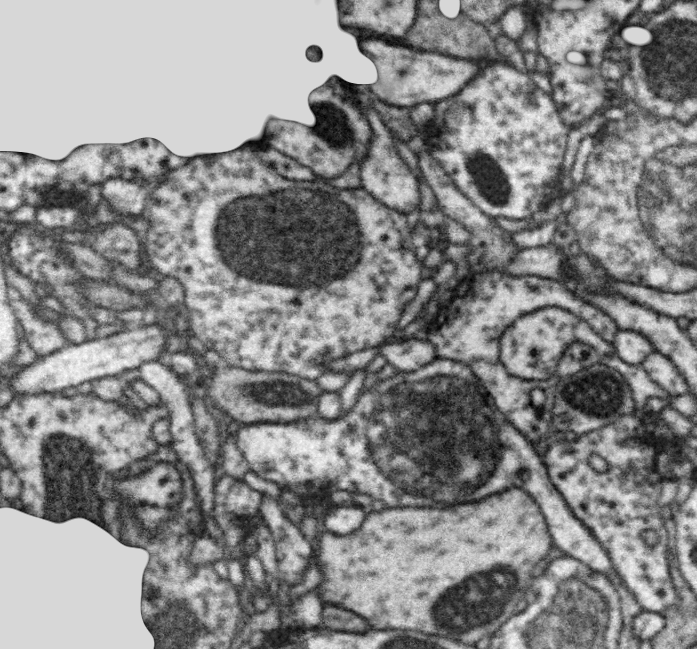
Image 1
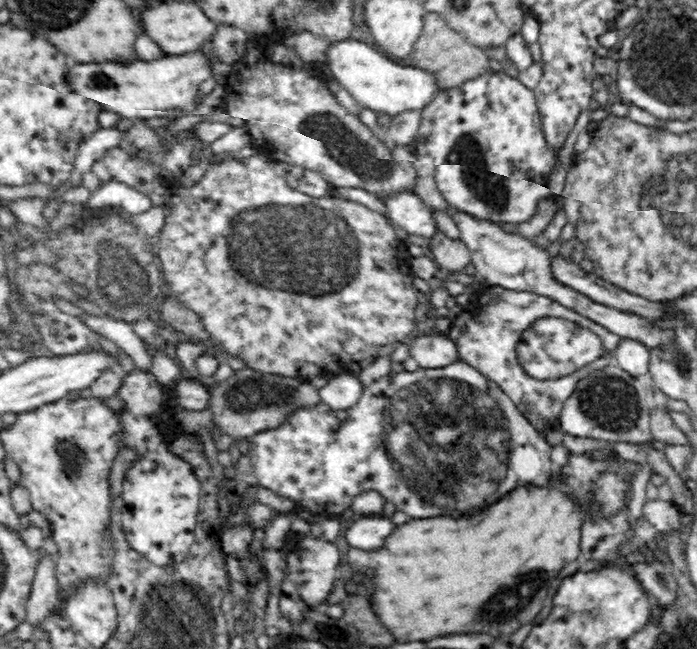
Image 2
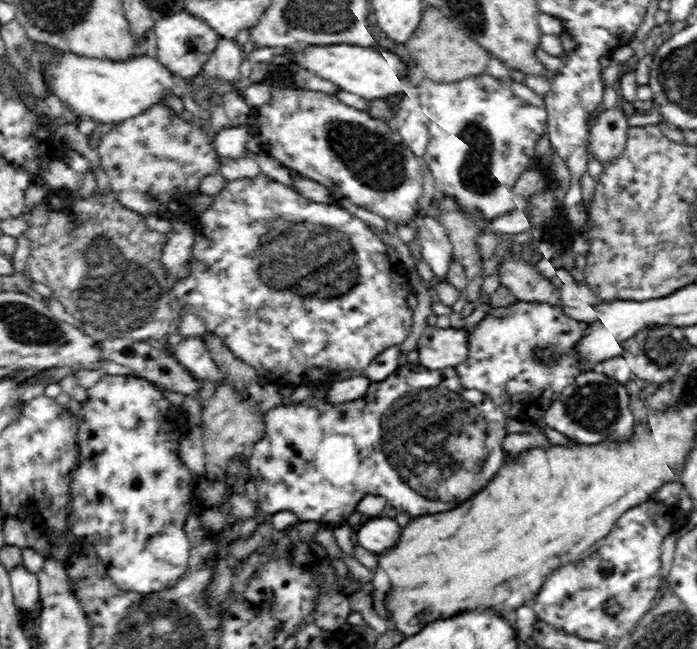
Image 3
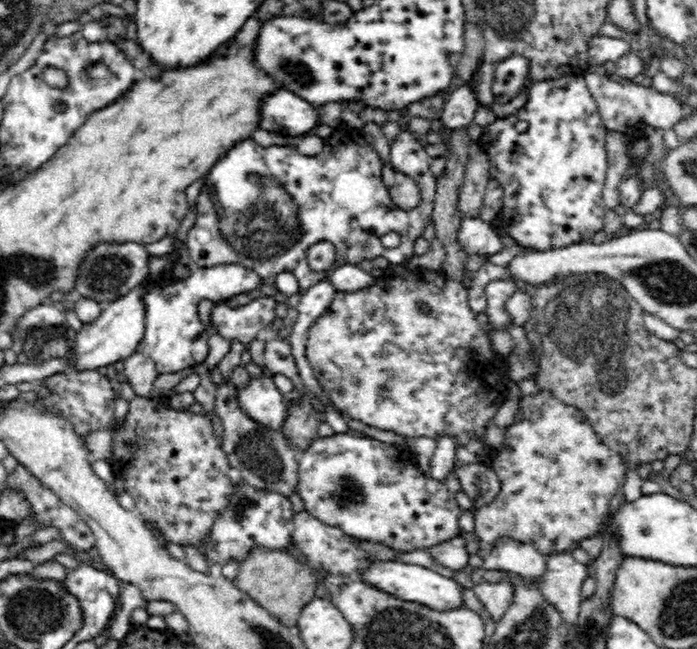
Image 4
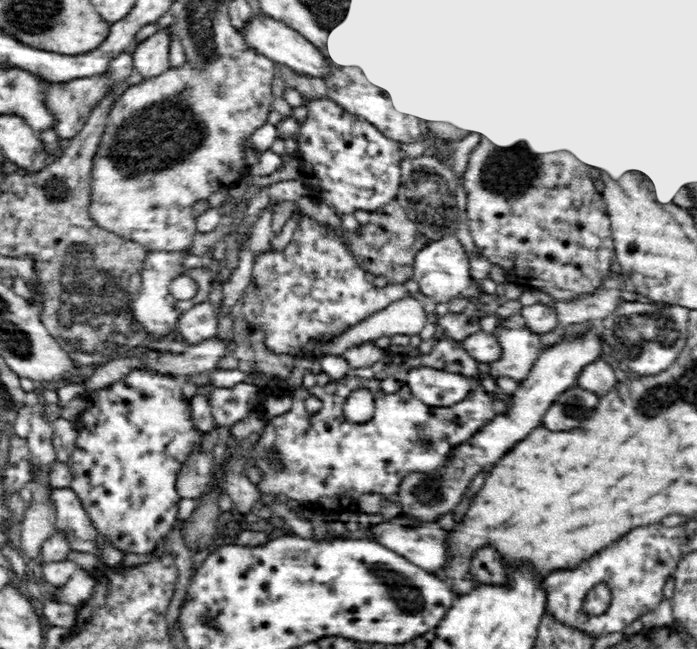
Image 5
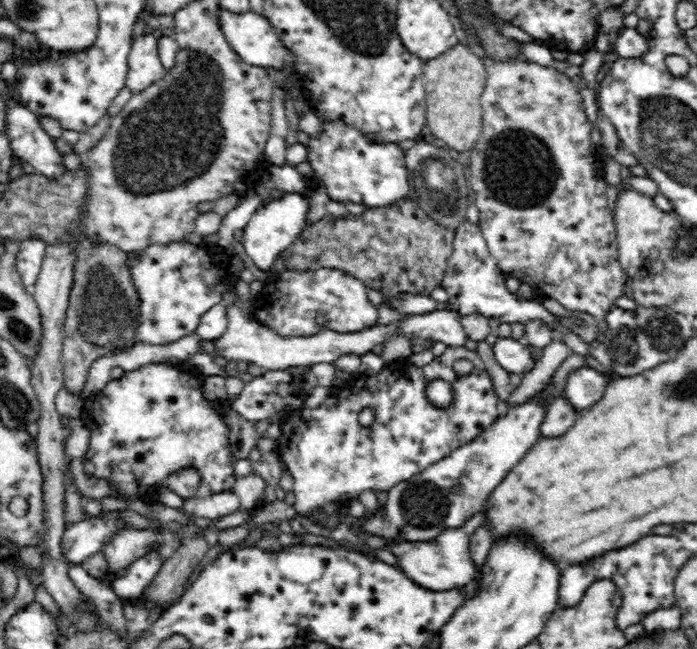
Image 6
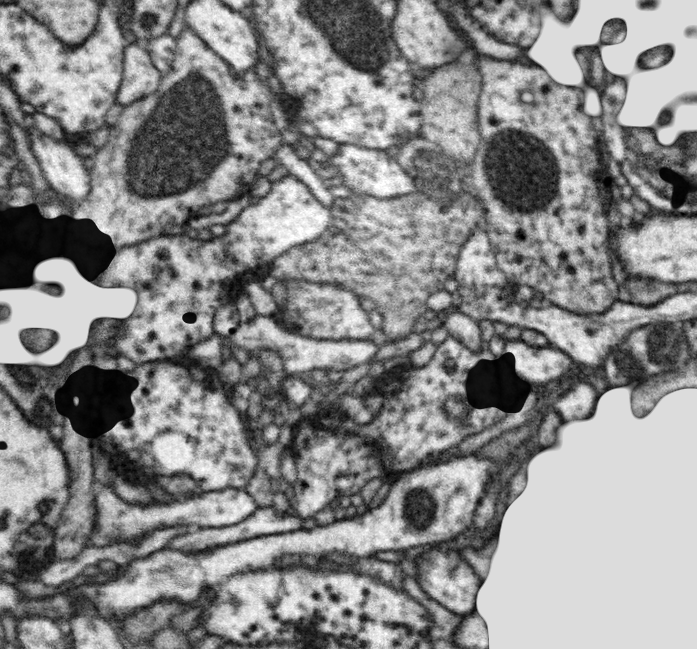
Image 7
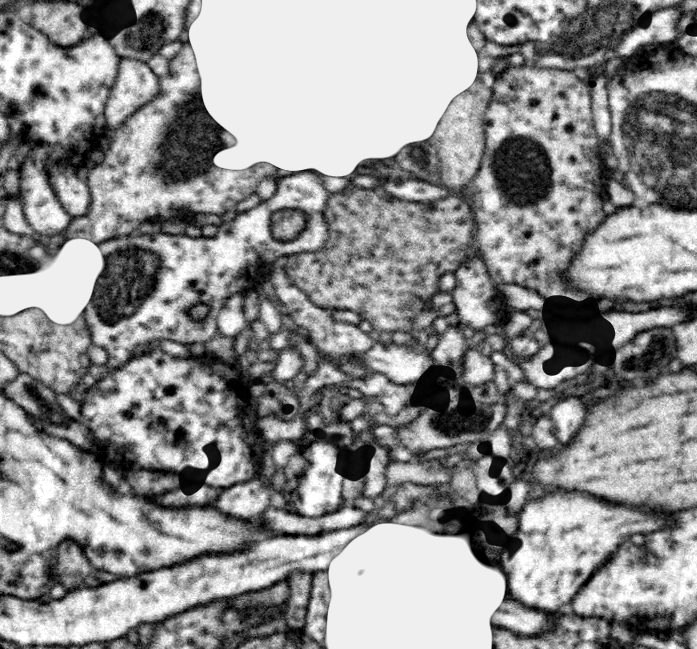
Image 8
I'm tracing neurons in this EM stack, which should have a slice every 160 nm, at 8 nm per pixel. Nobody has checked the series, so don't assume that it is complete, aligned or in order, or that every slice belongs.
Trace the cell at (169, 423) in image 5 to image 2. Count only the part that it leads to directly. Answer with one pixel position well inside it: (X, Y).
(161, 498)

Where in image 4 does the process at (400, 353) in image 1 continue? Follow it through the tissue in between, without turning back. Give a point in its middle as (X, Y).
(243, 322)

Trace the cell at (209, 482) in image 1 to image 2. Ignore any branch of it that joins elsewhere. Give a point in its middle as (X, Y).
(116, 331)

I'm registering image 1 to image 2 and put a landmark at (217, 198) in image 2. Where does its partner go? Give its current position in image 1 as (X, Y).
(209, 196)

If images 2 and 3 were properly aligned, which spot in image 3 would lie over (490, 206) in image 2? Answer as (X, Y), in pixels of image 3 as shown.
(493, 212)

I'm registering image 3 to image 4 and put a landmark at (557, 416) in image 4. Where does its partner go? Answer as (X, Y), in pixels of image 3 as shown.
(160, 217)

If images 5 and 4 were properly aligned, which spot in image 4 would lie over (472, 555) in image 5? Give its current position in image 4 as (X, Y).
(206, 99)

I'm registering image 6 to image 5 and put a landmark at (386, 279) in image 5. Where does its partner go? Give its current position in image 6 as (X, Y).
(401, 281)

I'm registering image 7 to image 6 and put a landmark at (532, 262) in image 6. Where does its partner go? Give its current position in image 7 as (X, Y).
(535, 261)

